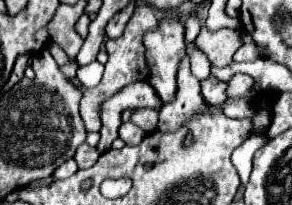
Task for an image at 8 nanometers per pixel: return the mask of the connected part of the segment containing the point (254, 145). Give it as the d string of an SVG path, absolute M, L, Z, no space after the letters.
M252 135L252 137L248 137L240 147L234 149L234 153L232 153L232 163L234 163L234 167L238 169L238 175L240 175L242 185L248 183L248 177L250 177L250 171L252 171L252 157L254 157L254 153L256 153L266 141L268 141L268 137Z

